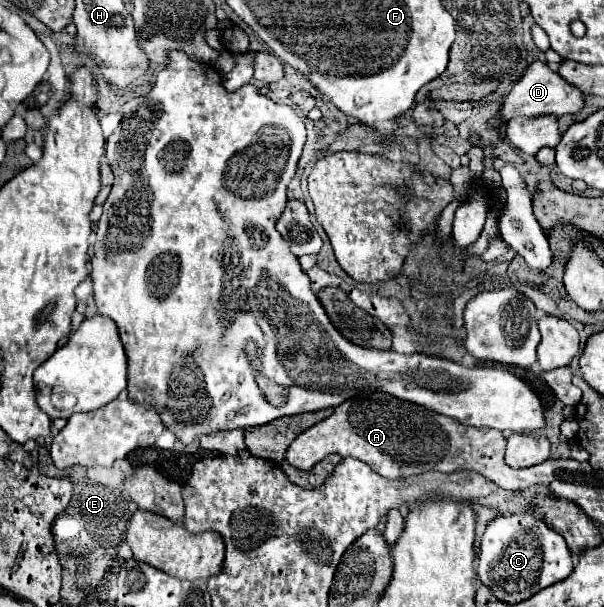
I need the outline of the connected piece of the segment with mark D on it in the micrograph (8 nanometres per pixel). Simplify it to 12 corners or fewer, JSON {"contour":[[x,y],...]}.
{"contour":[[532,62],[506,96],[504,126],[514,116],[564,116],[584,96],[544,62]]}

